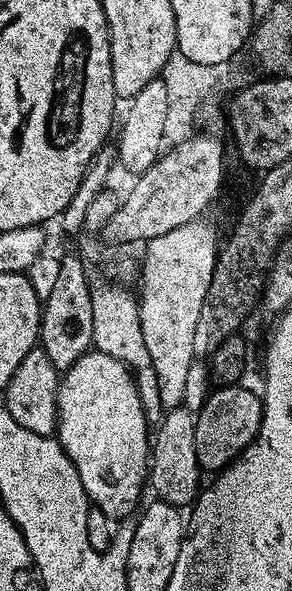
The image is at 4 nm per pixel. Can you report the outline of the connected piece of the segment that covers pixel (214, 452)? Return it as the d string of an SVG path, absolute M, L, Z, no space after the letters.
M244 384L216 386L203 408L196 414L194 452L198 452L201 471L219 472L229 466L258 436L264 403L261 395L247 390Z

